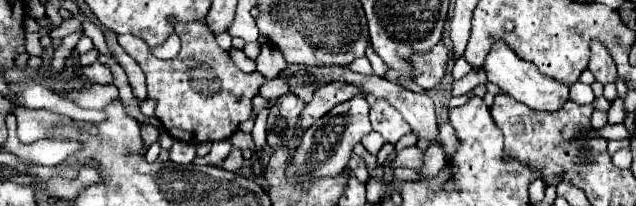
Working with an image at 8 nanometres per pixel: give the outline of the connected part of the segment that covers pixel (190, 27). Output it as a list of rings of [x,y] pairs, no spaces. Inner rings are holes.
[[[190,21],[176,25],[176,33],[182,39],[182,49],[174,59],[158,59],[150,53],[150,47],[134,35],[120,35],[122,49],[142,67],[146,75],[148,99],[156,101],[156,117],[166,131],[186,143],[222,141],[228,139],[242,121],[252,113],[252,97],[262,85],[262,75],[242,73],[232,61],[228,51],[218,47],[214,35],[204,23]]]

